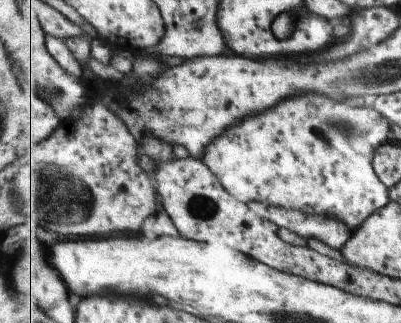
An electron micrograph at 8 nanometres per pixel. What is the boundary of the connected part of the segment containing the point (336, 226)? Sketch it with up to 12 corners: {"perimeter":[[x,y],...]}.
{"perimeter":[[248,202],[262,218],[342,250],[350,226],[266,202]]}

